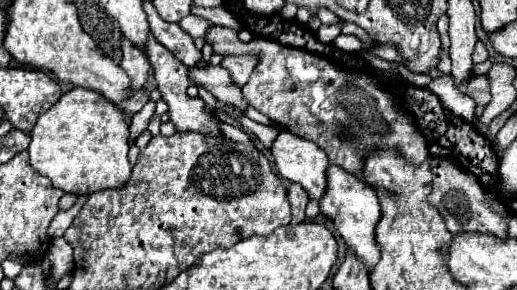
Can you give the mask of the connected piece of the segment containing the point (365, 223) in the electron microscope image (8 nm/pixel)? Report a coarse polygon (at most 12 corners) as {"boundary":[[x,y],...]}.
{"boundary":[[327,168],[319,202],[369,270],[379,262],[375,190]]}

